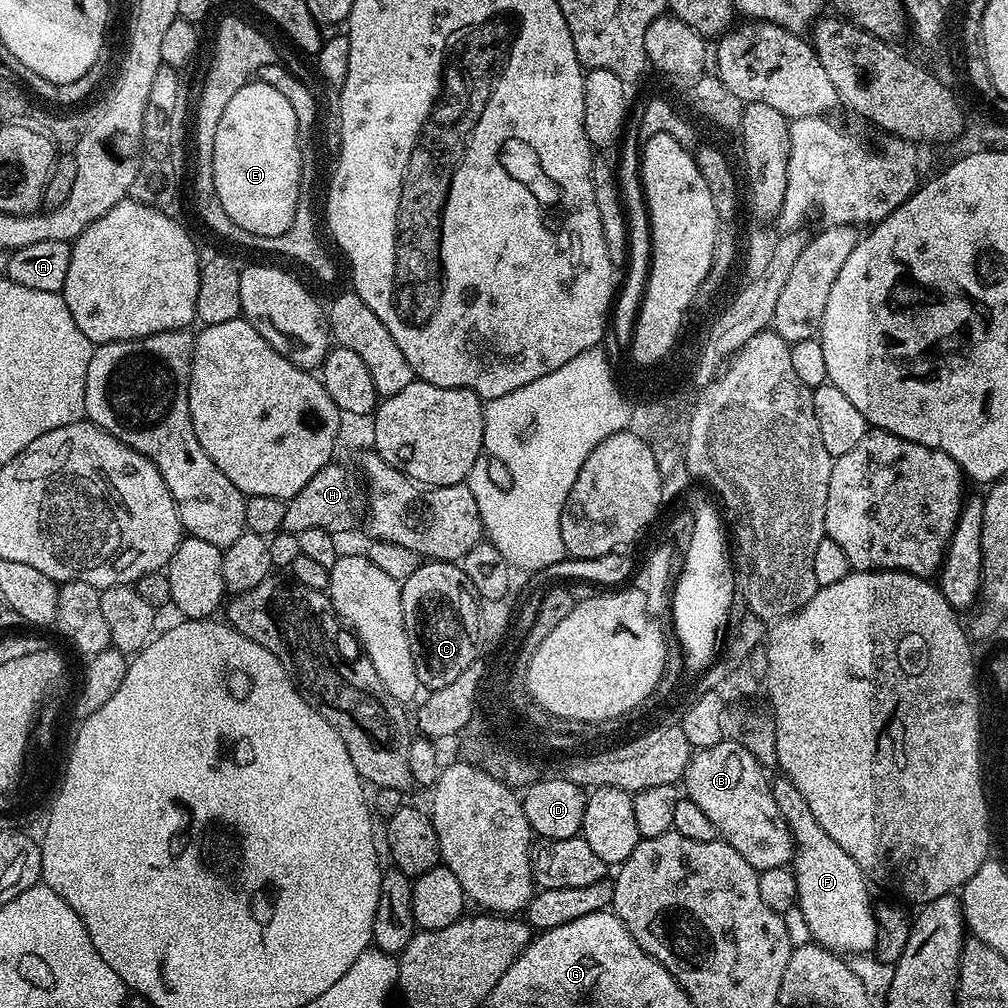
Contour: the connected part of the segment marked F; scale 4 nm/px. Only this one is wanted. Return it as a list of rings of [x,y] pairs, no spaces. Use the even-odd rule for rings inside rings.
[[[783,774],[777,775],[777,780],[771,781],[774,802],[778,802],[778,810],[782,810],[782,818],[786,820],[786,826],[792,835],[794,851],[792,854],[791,872],[797,882],[796,904],[799,907],[802,918],[806,918],[806,926],[810,930],[812,940],[820,944],[829,951],[837,954],[847,954],[846,952],[860,952],[856,954],[868,954],[875,949],[877,939],[876,914],[874,911],[874,901],[868,897],[869,881],[866,879],[864,871],[818,826],[814,814],[806,806],[806,798],[802,798],[798,786],[790,782]]]

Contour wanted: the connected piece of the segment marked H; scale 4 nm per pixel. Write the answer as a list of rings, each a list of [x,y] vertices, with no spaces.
[[[333,462],[318,470],[318,474],[314,474],[314,478],[310,478],[310,482],[306,482],[306,486],[302,486],[302,490],[287,501],[283,531],[298,534],[302,530],[321,528],[333,534],[348,532],[359,516],[361,519],[365,504],[359,481],[356,482],[339,462]]]

